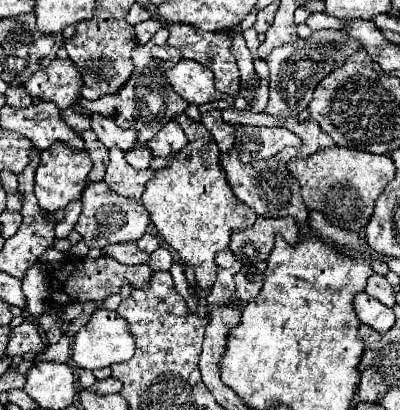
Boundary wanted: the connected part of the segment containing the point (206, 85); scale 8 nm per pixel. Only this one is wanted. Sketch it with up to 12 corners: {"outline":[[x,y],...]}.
{"outline":[[180,60],[168,74],[190,104],[220,98],[210,68]]}

